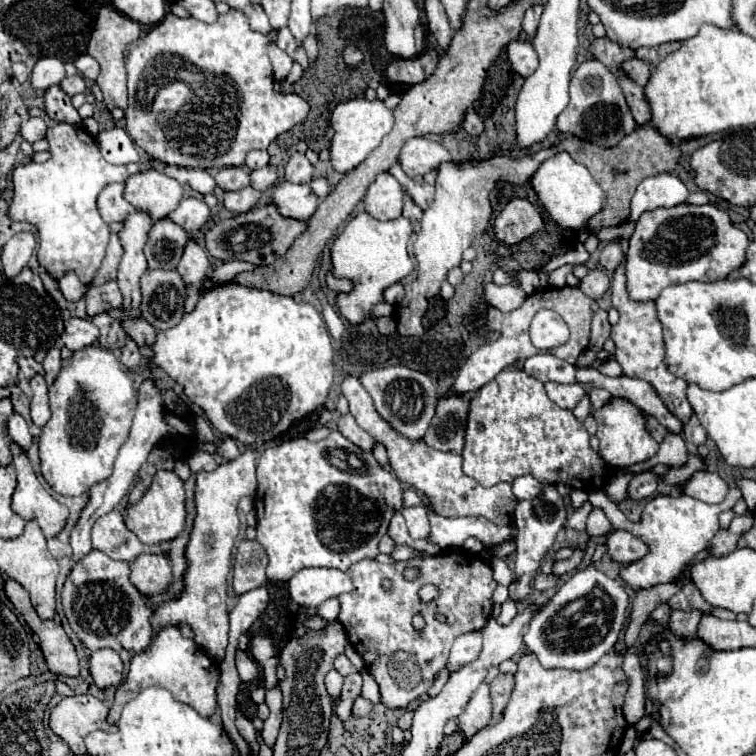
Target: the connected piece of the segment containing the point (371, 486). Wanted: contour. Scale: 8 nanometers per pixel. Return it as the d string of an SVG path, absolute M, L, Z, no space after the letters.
M339 431L317 443L300 437L265 449L257 457L257 481L257 541L269 555L269 581L289 581L301 567L337 567L347 571L349 565L365 557L373 559L379 553L379 539L387 533L393 513L403 509L403 487L399 479L381 467L371 451L363 451Z

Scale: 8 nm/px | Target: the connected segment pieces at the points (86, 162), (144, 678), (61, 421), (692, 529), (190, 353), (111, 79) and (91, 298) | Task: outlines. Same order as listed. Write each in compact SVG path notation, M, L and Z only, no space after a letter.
M57 123L47 129L51 159L45 163L19 165L13 171L13 201L9 217L13 221L29 221L39 229L39 263L53 279L65 271L75 271L87 285L103 257L109 243L109 225L97 211L97 195L109 183L123 183L129 173L125 165L111 165L103 159L95 139L83 127Z
M167 627L161 629L153 643L137 653L131 659L131 667L129 667L129 675L127 679L117 687L115 693L115 703L109 711L107 721L115 723L121 717L121 709L133 699L137 697L145 687L151 685L159 685L165 687L173 693L173 697L181 703L191 705L201 717L211 717L215 713L217 707L217 697L215 697L215 689L219 685L219 671L217 671L217 663L213 663L207 655L201 653L201 649L195 645L193 639L187 639L181 635L181 631L177 627Z
M89 345L81 351L75 351L73 357L63 361L61 373L49 387L49 405L51 405L51 419L41 429L39 437L41 473L53 491L61 495L83 495L91 489L91 485L111 475L117 451L129 435L131 421L137 409L137 395L133 389L133 381L119 363L119 359L109 349Z
M733 487L729 489L725 501L719 505L707 505L687 495L679 495L679 497L659 495L651 499L641 513L641 523L637 523L633 529L633 535L641 537L649 545L649 553L643 559L631 563L627 569L623 569L621 579L627 581L633 589L647 589L657 583L675 581L683 573L683 569L691 563L691 559L701 549L705 549L713 539L713 535L719 531L719 523L717 523L719 513L731 509L739 497L741 497L739 489Z
M239 283L207 289L179 325L157 331L153 351L153 363L183 387L191 403L205 411L213 429L249 447L279 437L293 421L323 407L333 385L333 347L321 313L301 299Z
M101 7L99 15L93 25L93 33L87 45L87 53L101 65L101 73L97 77L97 85L103 91L103 105L111 111L113 107L127 107L127 73L125 73L125 63L123 63L123 49L129 41L137 39L141 33L141 27L137 21L131 21L129 17L117 13L113 7Z
M107 281L105 285L89 287L87 295L85 295L85 303L87 303L89 317L95 317L110 309L121 309L123 295L115 281Z

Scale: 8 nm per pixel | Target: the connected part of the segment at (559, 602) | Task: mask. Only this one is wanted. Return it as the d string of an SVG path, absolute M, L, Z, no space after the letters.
M589 565L587 569L573 573L571 579L567 579L567 583L563 583L559 591L531 619L525 645L547 669L563 667L583 671L595 665L615 647L619 633L625 627L627 605L629 595L621 583Z

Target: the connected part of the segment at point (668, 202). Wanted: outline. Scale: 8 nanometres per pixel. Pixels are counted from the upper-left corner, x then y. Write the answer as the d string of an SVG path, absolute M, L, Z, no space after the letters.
M659 173L647 177L639 183L633 199L631 199L631 215L629 223L637 223L641 213L661 209L661 207L675 207L687 199L687 189L679 177L671 173Z

